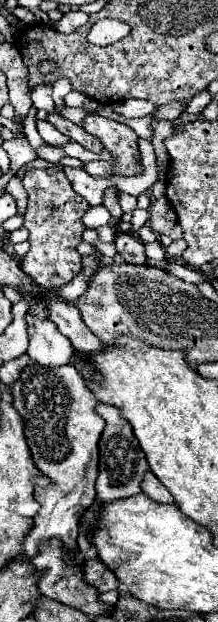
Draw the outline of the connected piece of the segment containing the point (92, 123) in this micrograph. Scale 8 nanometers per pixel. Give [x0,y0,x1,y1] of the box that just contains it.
[84,114,142,176]

